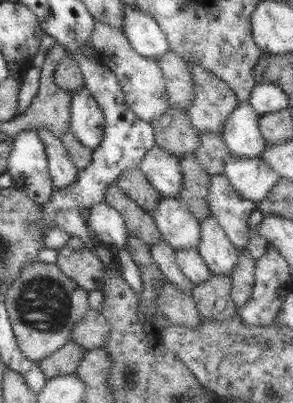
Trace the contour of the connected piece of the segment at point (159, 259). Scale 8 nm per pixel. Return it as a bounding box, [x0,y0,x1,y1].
[149,238,193,292]

